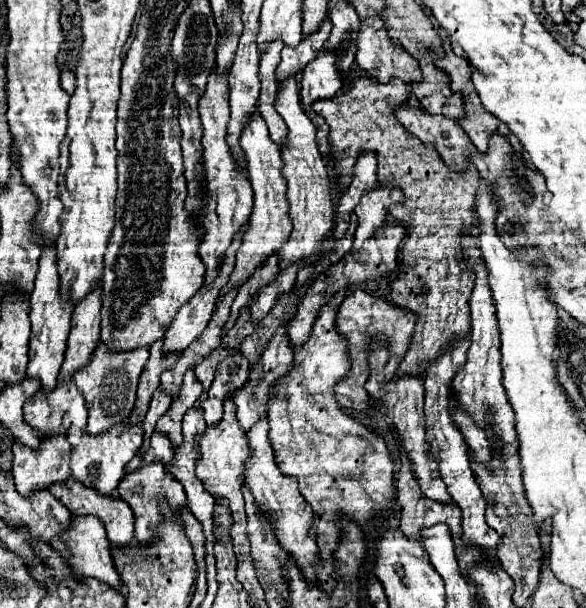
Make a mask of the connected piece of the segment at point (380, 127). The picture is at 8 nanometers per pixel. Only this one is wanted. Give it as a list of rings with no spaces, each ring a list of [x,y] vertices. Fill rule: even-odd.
[[[361,76],[351,80],[347,88],[343,88],[341,94],[327,98],[327,100],[315,100],[313,110],[317,110],[325,122],[329,124],[329,142],[331,142],[331,158],[335,162],[337,172],[337,186],[341,192],[347,192],[351,184],[351,170],[355,170],[355,162],[359,154],[373,152],[379,162],[379,182],[383,186],[397,186],[405,194],[405,202],[399,206],[391,206],[391,216],[405,226],[407,234],[401,248],[401,266],[399,274],[395,278],[395,292],[391,292],[391,300],[405,310],[411,310],[419,316],[415,334],[409,344],[409,350],[405,358],[399,364],[401,374],[425,374],[427,366],[431,366],[441,354],[453,350],[455,340],[463,340],[471,332],[469,324],[469,294],[471,294],[471,268],[465,266],[465,250],[463,240],[471,234],[473,226],[473,206],[477,198],[479,188],[479,170],[469,166],[465,172],[455,172],[443,164],[441,156],[435,152],[435,148],[429,144],[423,144],[417,136],[411,136],[393,116],[393,110],[399,106],[399,102],[405,102],[409,98],[409,88],[405,82],[393,78],[389,84],[381,84],[375,78]]]

